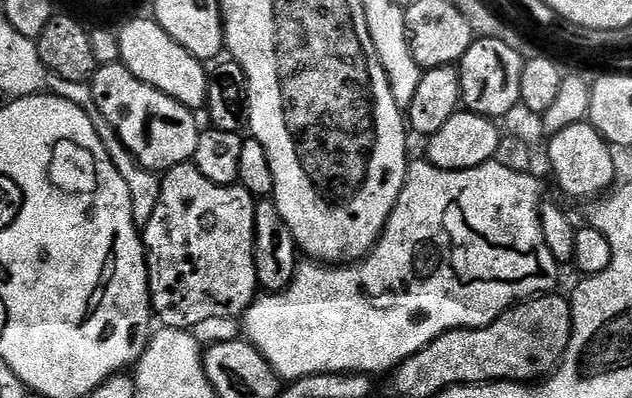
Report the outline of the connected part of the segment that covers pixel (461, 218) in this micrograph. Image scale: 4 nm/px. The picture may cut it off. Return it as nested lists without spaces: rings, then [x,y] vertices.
[[[420,157],[417,163],[416,160],[409,162],[404,188],[390,213],[384,232],[376,243],[376,248],[358,263],[332,266],[319,261],[301,262],[297,266],[296,276],[292,278],[292,284],[286,290],[264,293],[252,300],[252,306],[242,316],[245,331],[243,334],[247,342],[255,345],[267,357],[270,365],[284,381],[304,379],[308,375],[373,373],[372,371],[388,373],[403,359],[409,359],[414,353],[430,345],[430,341],[434,341],[442,333],[454,331],[458,327],[485,327],[493,323],[502,312],[509,311],[515,304],[551,292],[555,288],[552,286],[556,283],[558,265],[554,261],[554,253],[546,249],[546,237],[542,237],[540,182],[537,176],[514,173],[506,169],[506,165],[495,161],[465,171],[438,169],[424,157]]]

